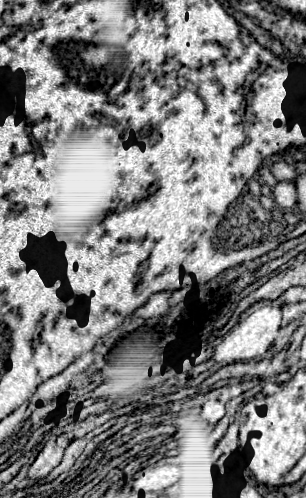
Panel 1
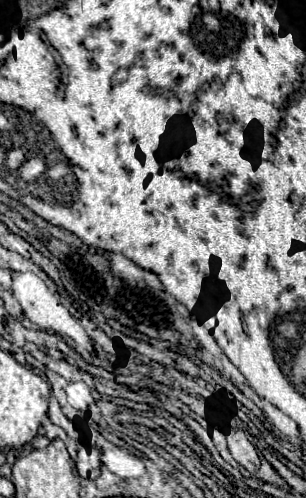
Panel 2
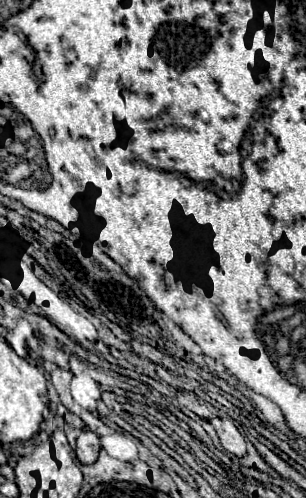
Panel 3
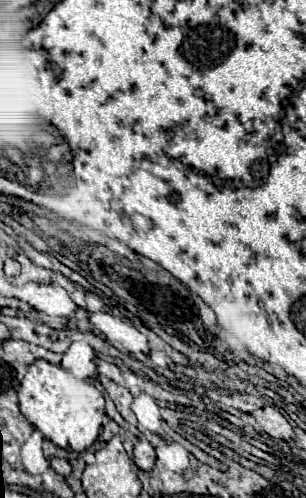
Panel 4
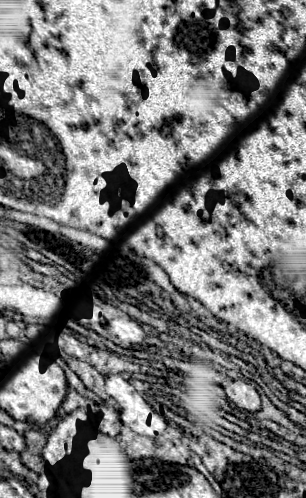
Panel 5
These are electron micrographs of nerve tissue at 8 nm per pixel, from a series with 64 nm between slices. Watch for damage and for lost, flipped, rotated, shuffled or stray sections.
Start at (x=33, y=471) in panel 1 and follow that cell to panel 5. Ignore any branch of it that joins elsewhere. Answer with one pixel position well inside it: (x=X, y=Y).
(x=245, y=396)

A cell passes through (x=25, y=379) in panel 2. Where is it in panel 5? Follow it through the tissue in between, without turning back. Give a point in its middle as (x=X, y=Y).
(x=31, y=387)

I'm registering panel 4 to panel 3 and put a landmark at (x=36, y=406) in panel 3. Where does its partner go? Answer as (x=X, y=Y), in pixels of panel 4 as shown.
(x=95, y=417)

